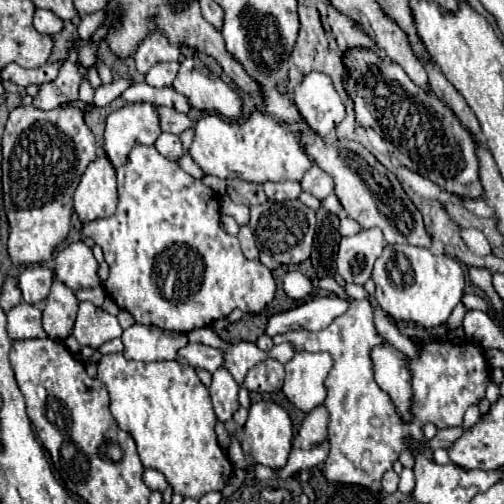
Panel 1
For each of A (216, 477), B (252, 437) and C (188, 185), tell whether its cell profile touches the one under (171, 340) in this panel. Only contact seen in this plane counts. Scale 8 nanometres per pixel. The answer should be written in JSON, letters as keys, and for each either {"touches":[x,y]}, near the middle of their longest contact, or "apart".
{"A":{"touches":[147,361]},"B":"apart","C":{"touches":[160,328]}}

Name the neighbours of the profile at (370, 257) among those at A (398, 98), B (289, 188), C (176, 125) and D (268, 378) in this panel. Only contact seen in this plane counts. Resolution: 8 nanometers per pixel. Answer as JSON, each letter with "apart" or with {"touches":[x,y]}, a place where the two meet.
{"A":"apart","B":"apart","C":"apart","D":"apart"}

